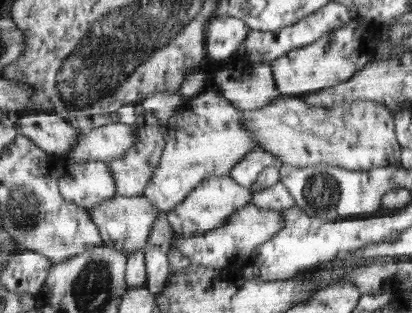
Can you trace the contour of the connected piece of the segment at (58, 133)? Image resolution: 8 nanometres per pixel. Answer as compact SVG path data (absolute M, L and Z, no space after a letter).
M28 113L16 118L18 132L35 142L46 153L57 157L68 153L80 137L80 129L52 113Z

